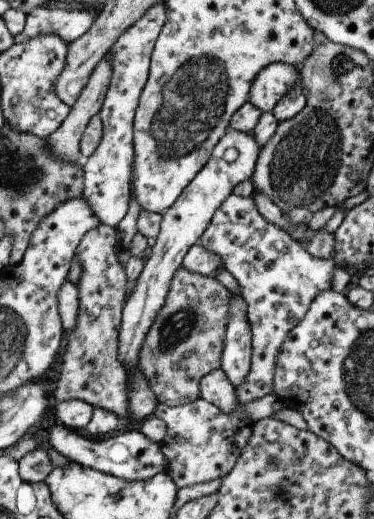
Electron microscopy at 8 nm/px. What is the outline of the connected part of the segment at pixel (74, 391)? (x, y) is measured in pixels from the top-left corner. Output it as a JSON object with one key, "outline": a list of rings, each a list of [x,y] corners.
{"outline":[[[99,224],[83,234],[76,248],[79,260],[80,276],[75,284],[77,289],[77,322],[73,332],[67,336],[65,352],[61,356],[59,378],[53,386],[53,398],[57,402],[67,400],[81,400],[91,405],[92,408],[101,408],[113,412],[118,418],[127,416],[127,385],[124,368],[117,360],[118,330],[121,322],[121,309],[125,297],[125,268],[118,261],[115,240],[115,229],[109,225]]]}

